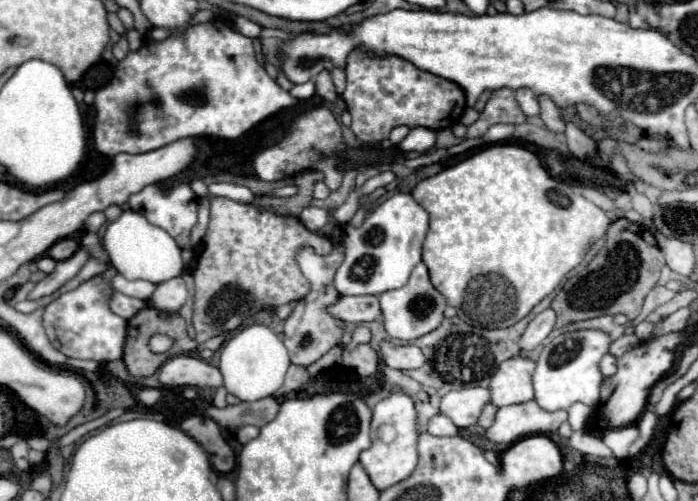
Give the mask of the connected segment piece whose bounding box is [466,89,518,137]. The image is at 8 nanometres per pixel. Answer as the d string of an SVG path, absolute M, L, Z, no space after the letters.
M498 89L492 93L478 121L468 127L466 137L482 137L494 123L518 123L518 103L512 89Z

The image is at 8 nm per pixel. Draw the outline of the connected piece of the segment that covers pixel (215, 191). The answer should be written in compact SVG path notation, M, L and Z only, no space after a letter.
M212 183L212 185L208 185L208 195L222 195L222 197L230 197L230 199L236 199L242 203L250 203L254 199L250 189L232 185L232 183Z

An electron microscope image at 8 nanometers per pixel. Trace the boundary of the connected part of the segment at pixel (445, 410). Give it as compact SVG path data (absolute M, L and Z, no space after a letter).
M462 387L442 397L440 413L450 417L458 427L470 427L488 401L490 391L486 387Z

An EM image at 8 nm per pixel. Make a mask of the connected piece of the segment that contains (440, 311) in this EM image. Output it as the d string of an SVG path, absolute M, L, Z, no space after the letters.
M418 263L404 287L394 289L394 291L386 291L380 295L380 307L382 307L384 327L386 327L388 335L394 339L400 339L400 341L414 341L414 339L434 331L442 323L446 299L430 283L426 265Z

